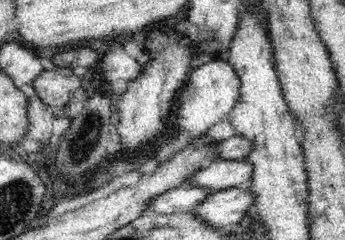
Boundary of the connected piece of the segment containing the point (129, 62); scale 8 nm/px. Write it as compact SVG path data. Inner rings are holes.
M113 39L103 55L103 65L101 65L103 73L105 73L103 79L111 86L114 81L120 78L127 81L137 75L141 66L135 57L131 57L127 53L127 49L121 45L121 41Z

